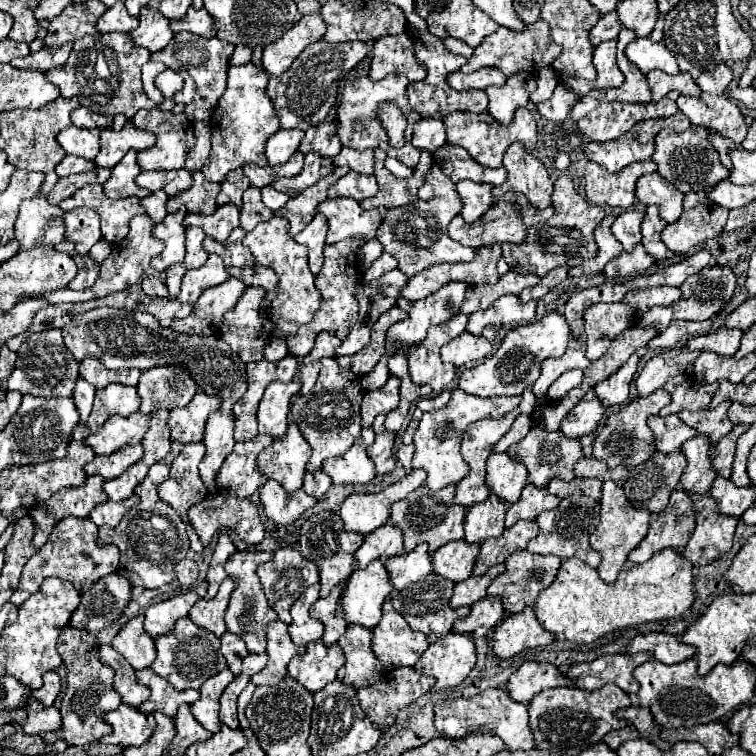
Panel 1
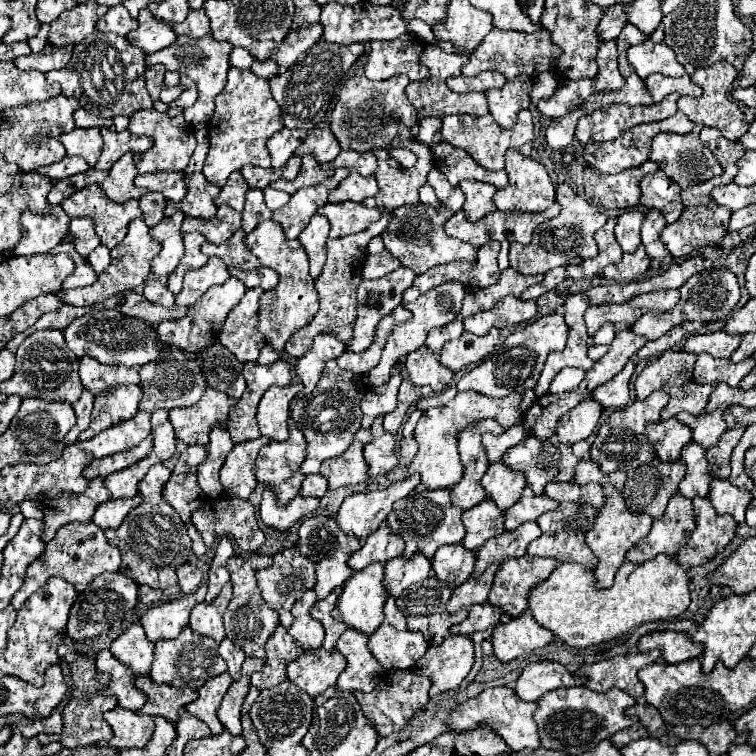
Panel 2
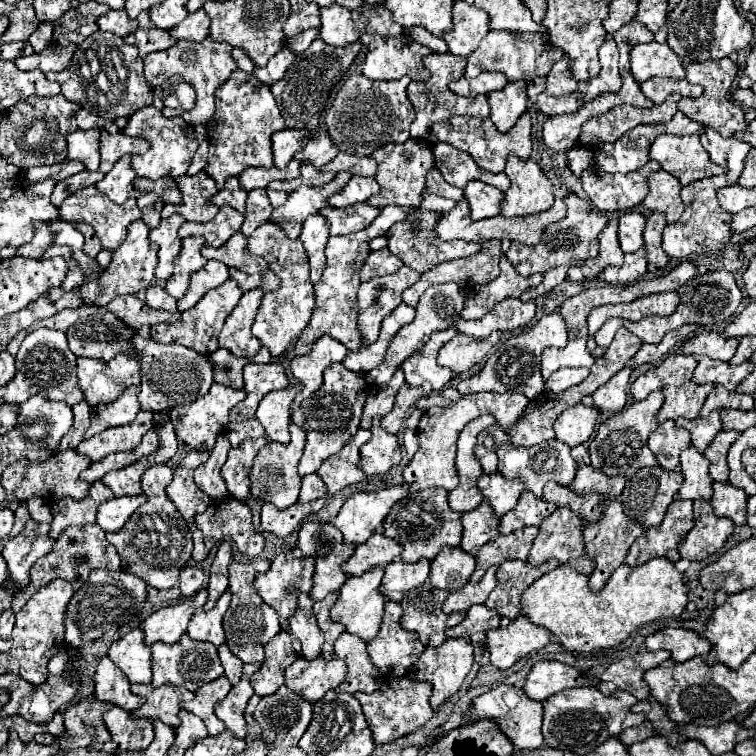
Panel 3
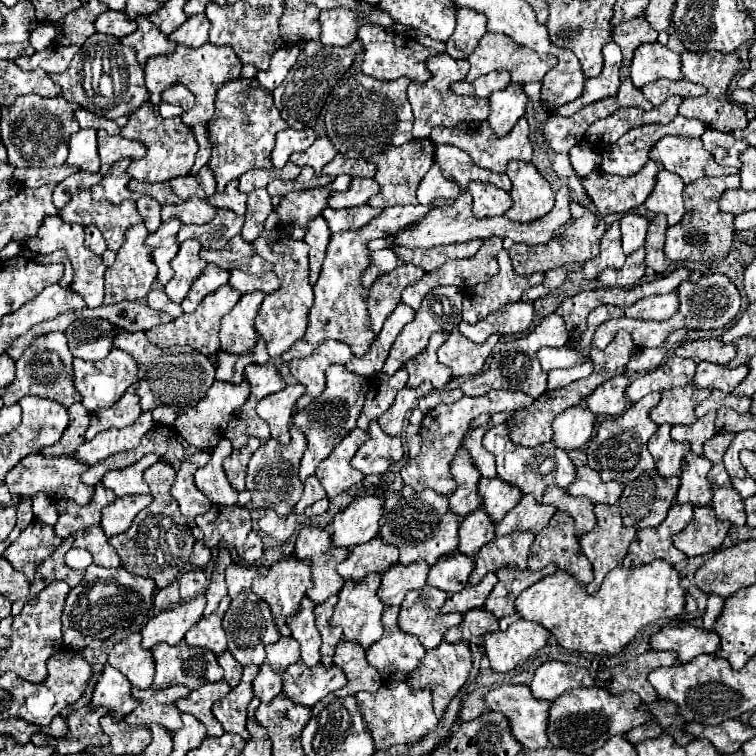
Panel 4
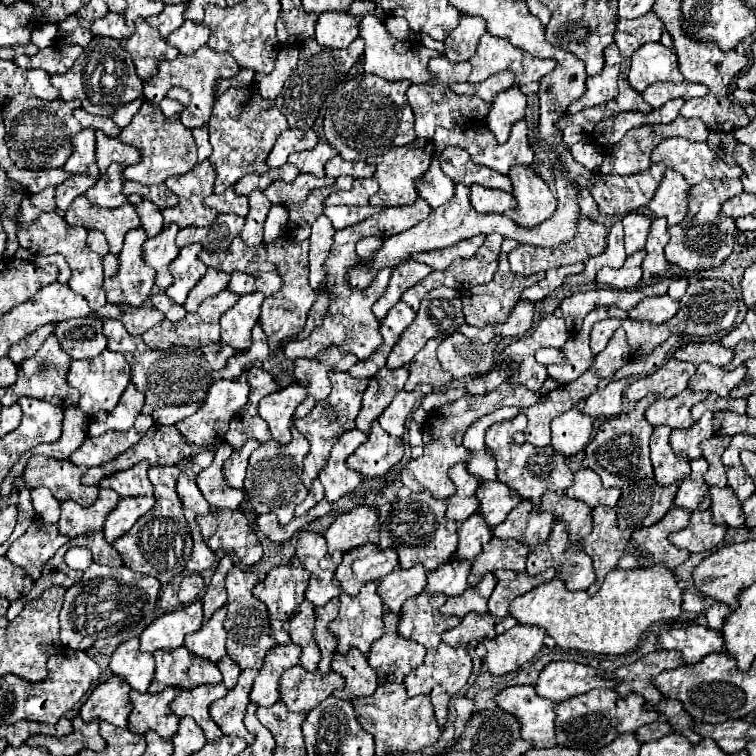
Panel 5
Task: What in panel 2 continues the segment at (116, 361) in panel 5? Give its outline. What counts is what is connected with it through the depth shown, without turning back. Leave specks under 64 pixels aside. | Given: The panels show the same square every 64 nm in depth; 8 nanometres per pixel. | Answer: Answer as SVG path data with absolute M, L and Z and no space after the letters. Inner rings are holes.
M88 356L80 358L80 380L94 394L110 390L112 386L138 384L138 370L140 368L136 368L136 366L132 366L132 368L104 366L98 360L88 358Z

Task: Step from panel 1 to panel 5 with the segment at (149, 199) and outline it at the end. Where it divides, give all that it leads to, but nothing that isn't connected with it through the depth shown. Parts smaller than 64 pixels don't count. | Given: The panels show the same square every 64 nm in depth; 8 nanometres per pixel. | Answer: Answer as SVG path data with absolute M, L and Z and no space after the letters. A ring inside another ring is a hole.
M140 200L140 202L136 204L136 212L138 212L138 216L140 216L140 220L142 220L142 228L146 230L148 236L156 236L156 234L164 228L160 208L156 208L154 202L150 202L150 200Z

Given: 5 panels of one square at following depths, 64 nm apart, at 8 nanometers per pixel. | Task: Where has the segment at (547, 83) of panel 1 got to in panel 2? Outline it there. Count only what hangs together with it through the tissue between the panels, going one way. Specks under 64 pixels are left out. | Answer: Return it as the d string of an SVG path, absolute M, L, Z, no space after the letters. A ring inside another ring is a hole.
M542 72L538 78L536 78L536 84L534 84L534 90L530 92L530 98L534 102L542 100L542 98L550 98L556 90L556 78L554 78L554 72Z

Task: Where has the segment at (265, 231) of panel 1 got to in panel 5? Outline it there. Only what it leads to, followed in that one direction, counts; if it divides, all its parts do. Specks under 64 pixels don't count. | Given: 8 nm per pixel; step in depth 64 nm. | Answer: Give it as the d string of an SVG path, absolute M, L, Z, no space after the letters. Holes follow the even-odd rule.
M282 234L274 242L264 244L264 248L266 248L264 258L268 262L276 264L276 270L284 282L276 294L272 294L264 300L262 312L258 318L258 324L262 326L262 330L268 336L268 346L274 352L274 350L282 348L284 340L294 338L296 334L300 334L304 330L308 310L312 308L312 304L316 300L316 292L308 284L308 240L296 242L296 238L292 238L292 234Z

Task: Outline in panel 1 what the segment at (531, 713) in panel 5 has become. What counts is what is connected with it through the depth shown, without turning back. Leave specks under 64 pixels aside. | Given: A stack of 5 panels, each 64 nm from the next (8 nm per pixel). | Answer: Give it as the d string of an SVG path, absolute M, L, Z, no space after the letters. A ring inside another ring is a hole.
M490 688L474 698L438 698L434 702L434 728L444 738L464 738L472 732L492 732L500 736L508 750L532 750L532 732L528 730L528 708L512 702L508 692Z

